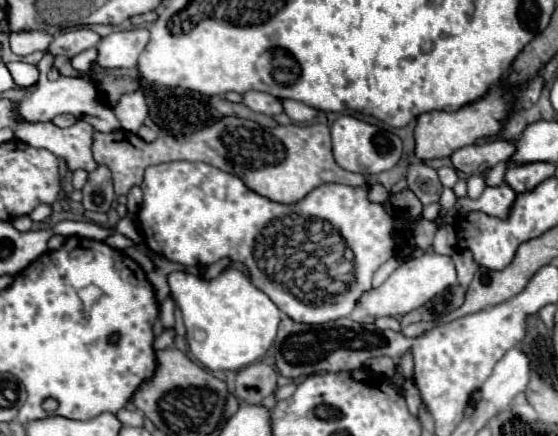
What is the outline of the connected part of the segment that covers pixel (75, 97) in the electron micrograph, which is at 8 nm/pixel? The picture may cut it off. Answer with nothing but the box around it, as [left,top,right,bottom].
[16,53,120,132]

